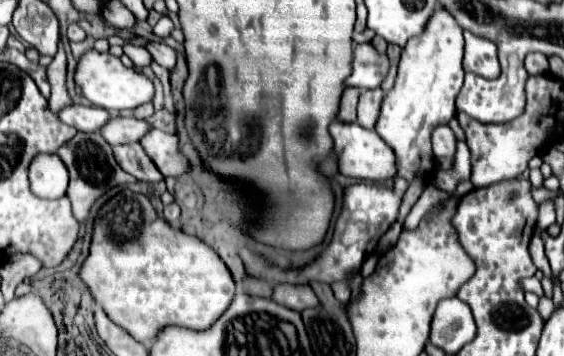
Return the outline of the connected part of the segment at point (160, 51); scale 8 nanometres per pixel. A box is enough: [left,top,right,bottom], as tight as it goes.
[147,40,177,70]

